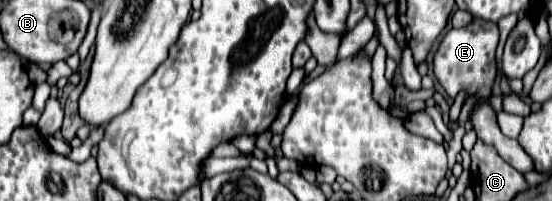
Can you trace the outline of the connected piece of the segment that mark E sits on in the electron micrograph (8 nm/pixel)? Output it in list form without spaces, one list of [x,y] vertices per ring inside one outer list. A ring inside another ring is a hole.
[[[474,19],[468,27],[450,29],[442,39],[438,51],[434,53],[434,73],[446,93],[456,97],[460,89],[466,89],[468,95],[478,93],[478,97],[488,97],[496,77],[496,47],[498,47],[498,27],[496,23],[486,23],[484,19]]]

